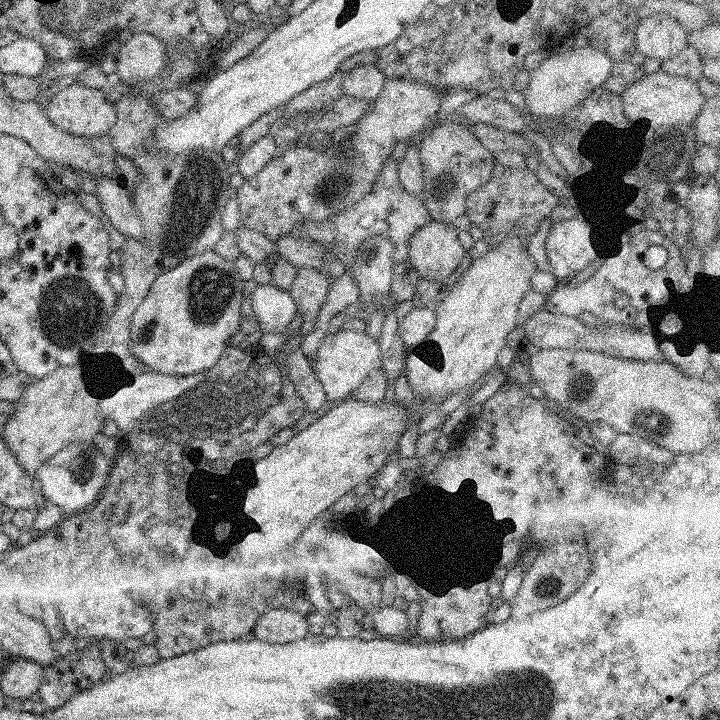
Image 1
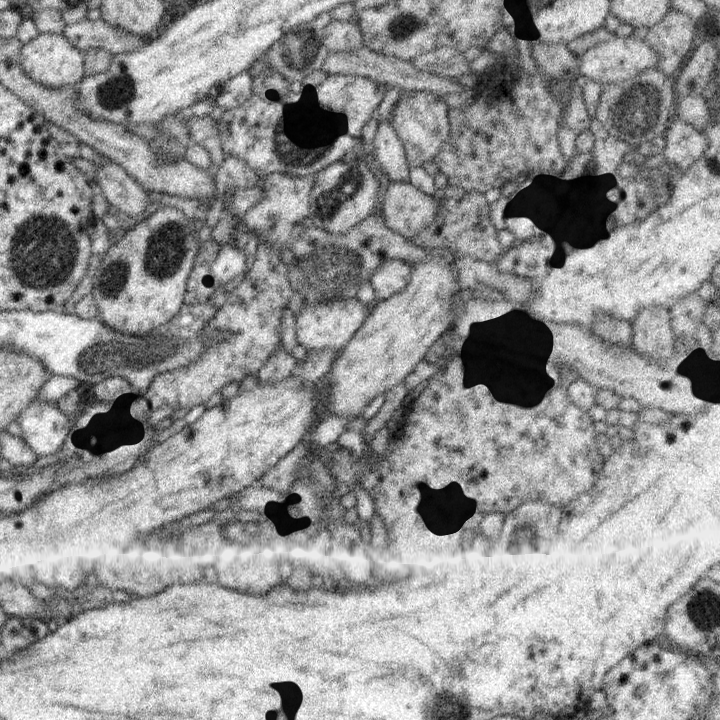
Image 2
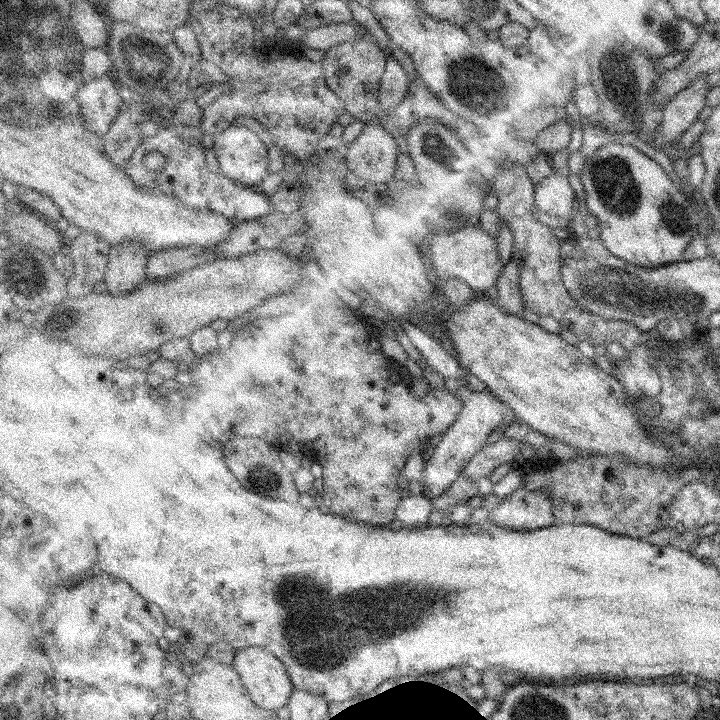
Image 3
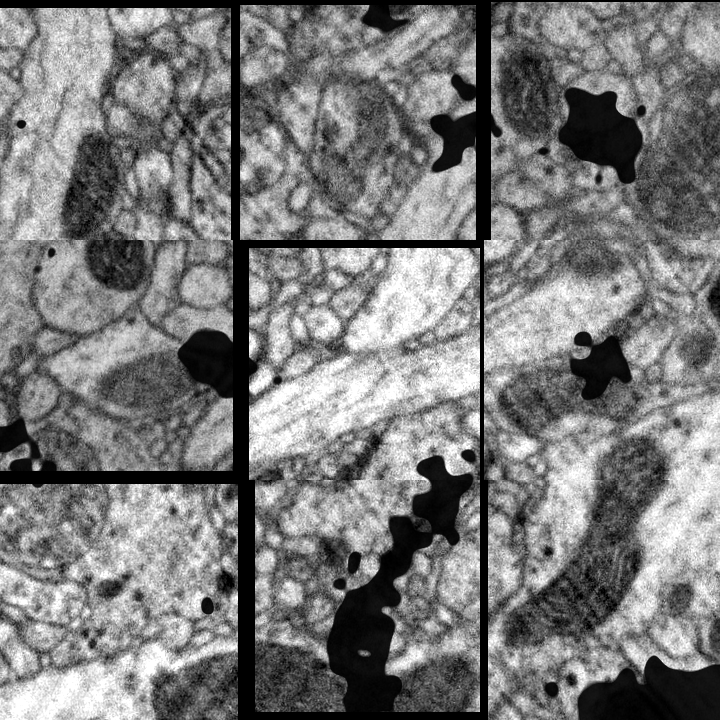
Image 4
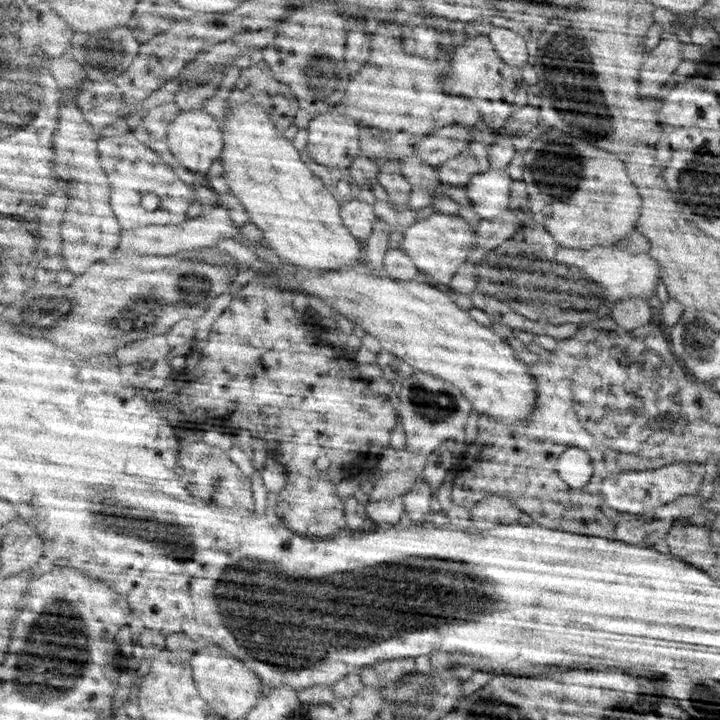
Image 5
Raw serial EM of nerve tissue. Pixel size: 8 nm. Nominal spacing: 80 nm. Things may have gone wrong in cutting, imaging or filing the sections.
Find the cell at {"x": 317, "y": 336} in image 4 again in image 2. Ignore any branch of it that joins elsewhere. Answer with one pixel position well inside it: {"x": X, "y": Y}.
{"x": 390, "y": 276}

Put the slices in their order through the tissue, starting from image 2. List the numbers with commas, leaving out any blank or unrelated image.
2, 3, 1, 5, 4

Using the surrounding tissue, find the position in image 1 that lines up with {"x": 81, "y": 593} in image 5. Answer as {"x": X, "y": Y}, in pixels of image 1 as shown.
{"x": 689, "y": 689}

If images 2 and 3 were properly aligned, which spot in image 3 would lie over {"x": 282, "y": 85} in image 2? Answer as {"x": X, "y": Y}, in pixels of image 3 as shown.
{"x": 495, "y": 36}

